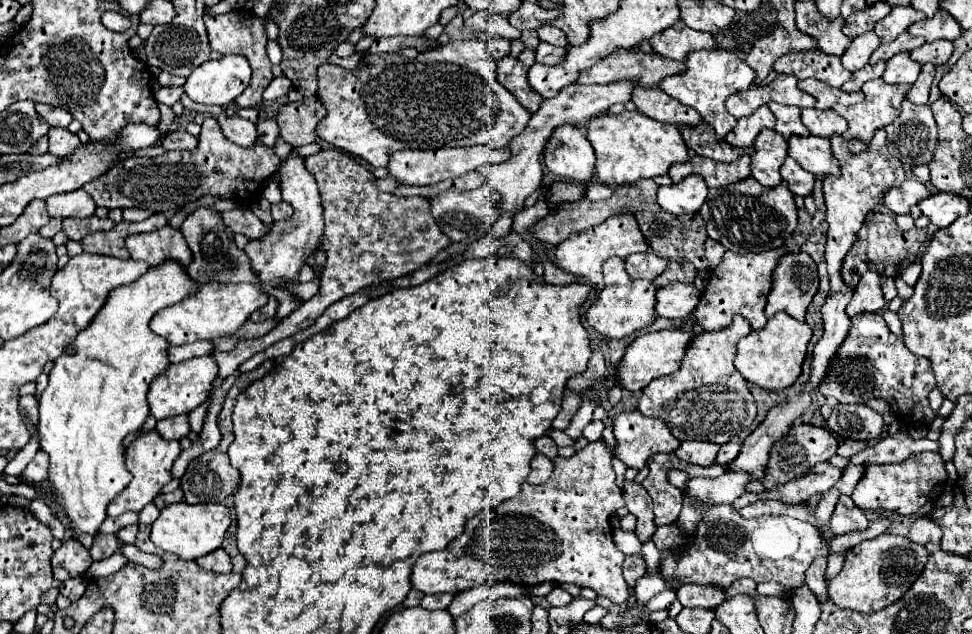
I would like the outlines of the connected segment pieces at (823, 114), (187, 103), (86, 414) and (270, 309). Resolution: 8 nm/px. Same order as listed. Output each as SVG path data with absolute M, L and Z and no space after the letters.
M804 109L802 111L802 123L808 127L808 131L812 135L818 137L834 137L834 135L844 135L844 131L848 129L844 117L836 115L832 109L828 111L820 111L820 109Z
M186 95L182 97L182 103L184 103L184 107L190 109L190 111L214 115L214 117L220 121L220 127L224 129L226 139L230 139L232 143L242 145L242 147L254 145L258 133L256 133L256 125L254 125L252 121L246 121L246 119L242 119L242 117L230 117L230 119L228 119L228 117L224 115L224 109L220 109L220 107L206 107L206 105L196 105L196 103L190 101Z
M168 261L164 265L158 265L156 269L150 269L132 285L118 287L110 293L106 305L94 317L90 327L84 329L72 343L72 347L76 347L76 355L64 353L60 359L56 359L50 371L48 387L40 395L38 437L42 451L50 457L50 493L62 505L74 539L78 539L78 535L82 533L88 533L92 537L98 535L98 529L106 519L108 503L132 481L132 475L124 465L126 447L122 443L126 435L142 429L146 417L150 415L150 407L146 401L148 389L152 381L170 365L166 355L168 343L160 335L154 335L148 323L156 311L182 301L186 295L194 293L196 287L198 283L194 283L188 273L180 269L180 265L176 265L176 261Z
M268 295L268 303L266 303L264 307L260 307L256 313L252 313L250 319L252 319L252 321L266 321L266 319L274 317L276 309L278 309L278 301L276 301L272 295Z

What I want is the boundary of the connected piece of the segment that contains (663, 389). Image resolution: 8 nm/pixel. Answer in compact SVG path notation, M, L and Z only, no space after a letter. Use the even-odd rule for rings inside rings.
M734 317L734 323L728 329L696 335L688 347L682 367L676 373L658 377L642 391L638 411L646 417L662 419L680 441L698 439L724 445L738 437L756 417L752 393L748 391L744 377L740 377L734 369L736 345L750 331L752 329L744 317Z

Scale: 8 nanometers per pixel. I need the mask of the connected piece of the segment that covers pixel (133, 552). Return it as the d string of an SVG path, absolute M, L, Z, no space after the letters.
M122 545L120 551L122 551L132 563L148 565L148 567L154 567L154 569L158 569L163 563L160 557L149 553L142 553L136 545Z

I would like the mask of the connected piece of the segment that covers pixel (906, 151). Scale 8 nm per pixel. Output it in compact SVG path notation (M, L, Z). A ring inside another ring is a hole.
M902 101L902 113L886 127L886 147L904 167L926 165L932 161L938 141L936 121L928 105Z

